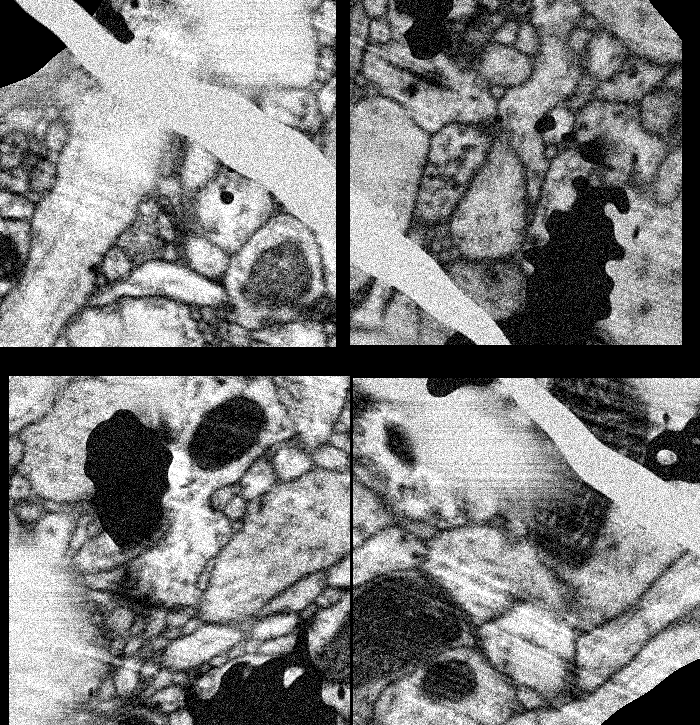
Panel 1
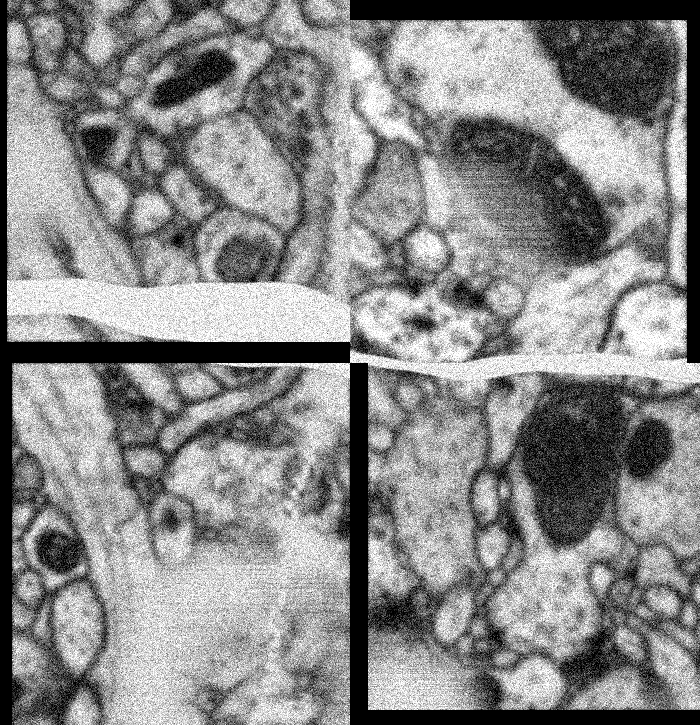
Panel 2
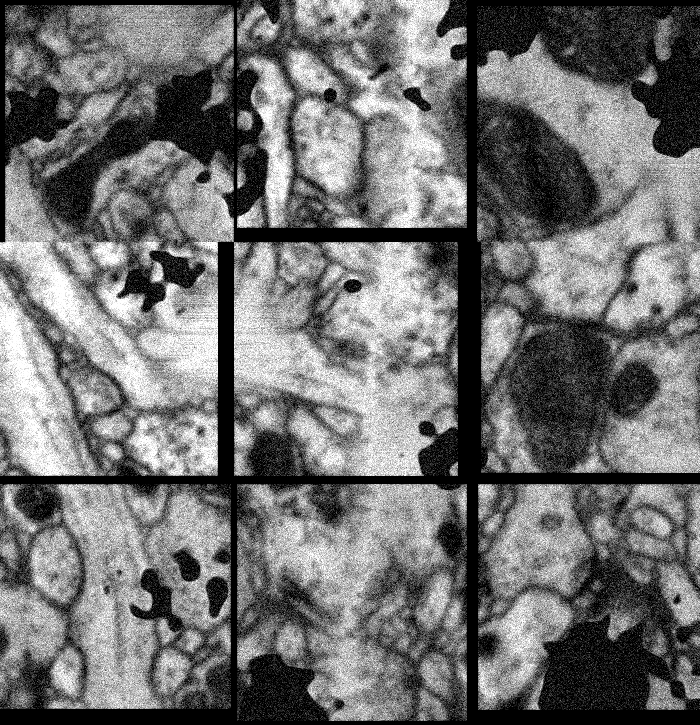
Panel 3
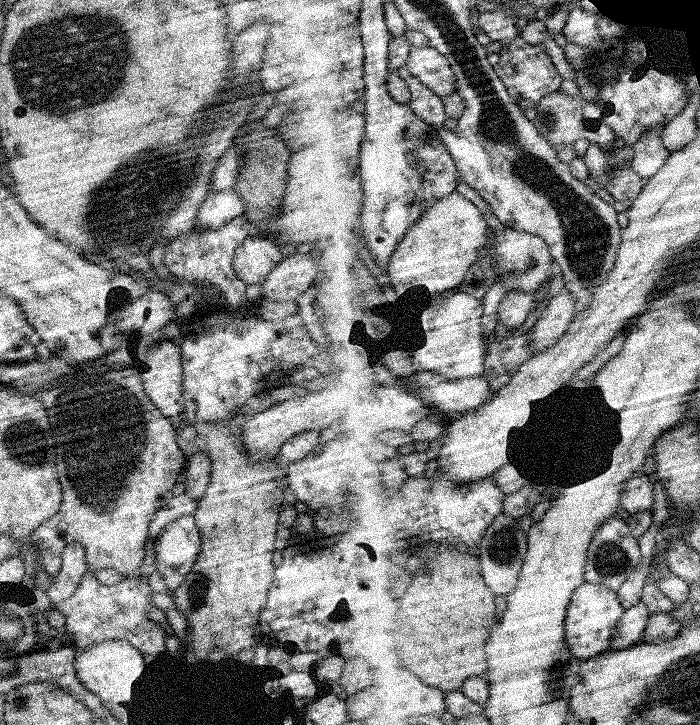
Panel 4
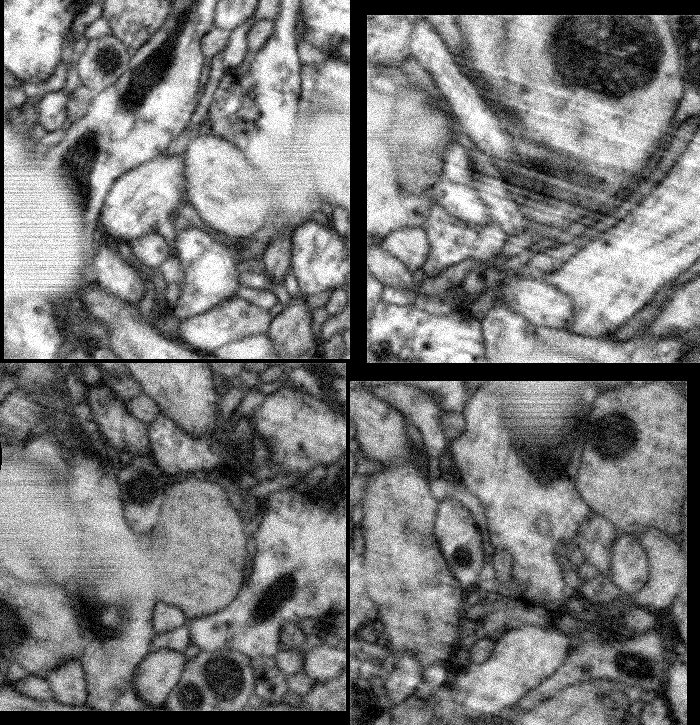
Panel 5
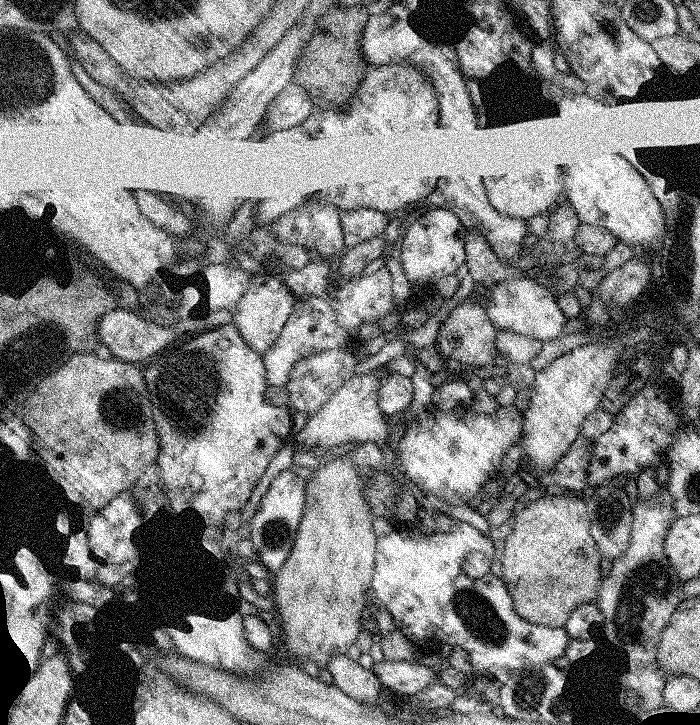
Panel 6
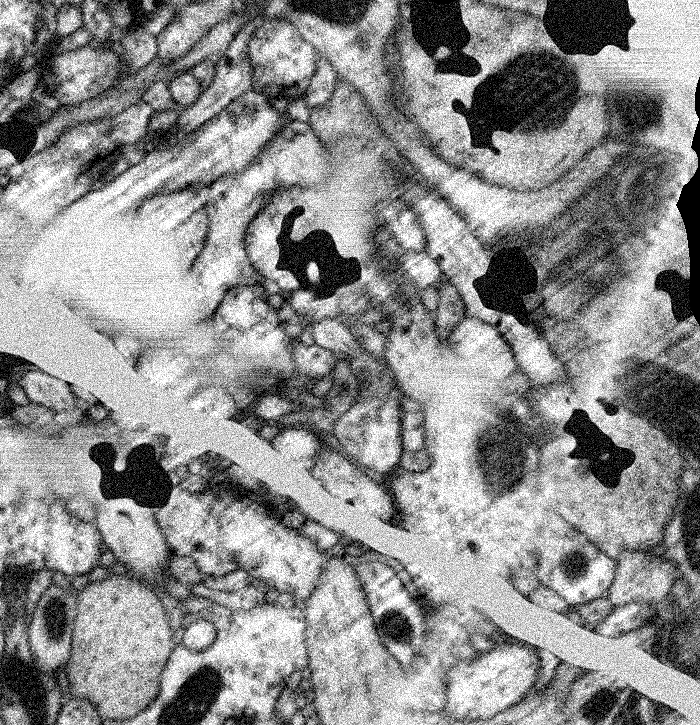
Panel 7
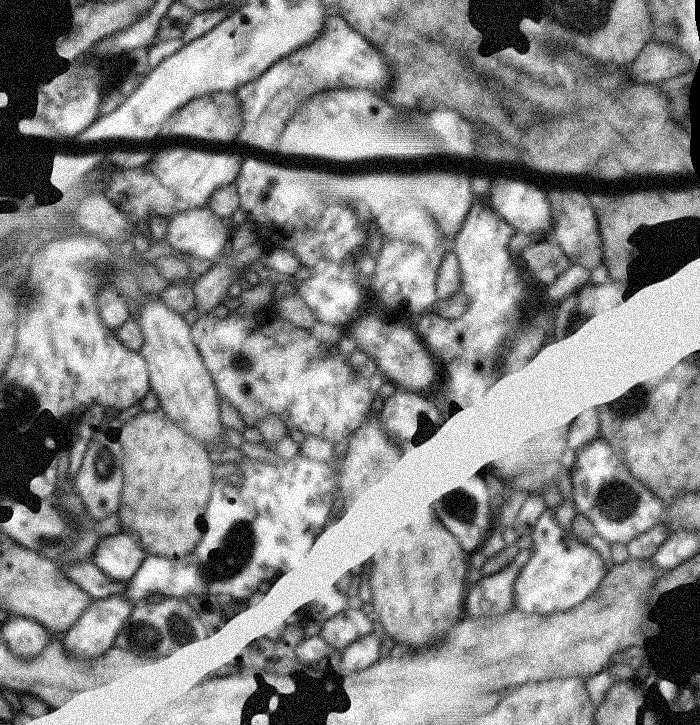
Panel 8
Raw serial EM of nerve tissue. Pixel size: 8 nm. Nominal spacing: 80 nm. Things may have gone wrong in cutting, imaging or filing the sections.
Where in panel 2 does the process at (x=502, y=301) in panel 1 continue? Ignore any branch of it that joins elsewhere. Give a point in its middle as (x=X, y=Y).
(x=395, y=203)

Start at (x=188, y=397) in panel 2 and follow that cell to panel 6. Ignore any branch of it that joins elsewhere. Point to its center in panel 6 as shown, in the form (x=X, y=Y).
(x=526, y=306)

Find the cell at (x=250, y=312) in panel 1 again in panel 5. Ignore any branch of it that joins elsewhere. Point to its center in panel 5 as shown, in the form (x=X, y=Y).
(x=212, y=276)

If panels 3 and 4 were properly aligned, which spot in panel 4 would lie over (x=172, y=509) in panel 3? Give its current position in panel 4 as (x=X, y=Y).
(x=473, y=569)

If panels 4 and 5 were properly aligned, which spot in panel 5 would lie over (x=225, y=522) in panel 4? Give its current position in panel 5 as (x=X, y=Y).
(x=409, y=509)

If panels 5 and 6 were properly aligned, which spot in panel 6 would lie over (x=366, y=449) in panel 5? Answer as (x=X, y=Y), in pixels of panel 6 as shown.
(x=374, y=427)

